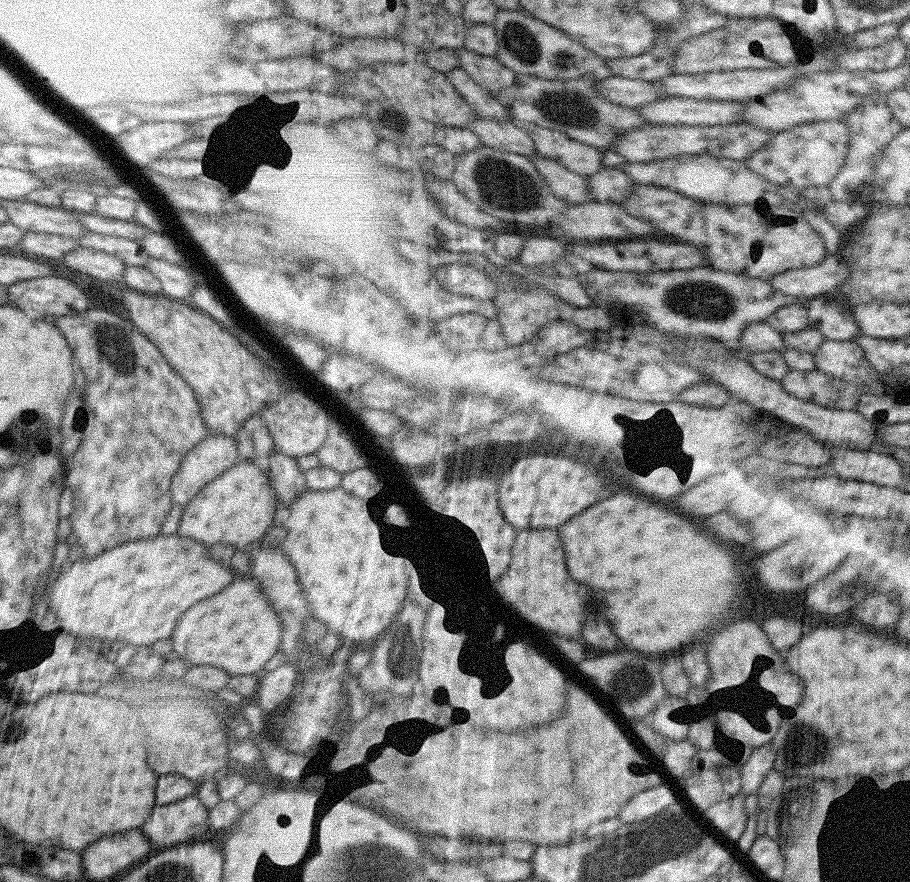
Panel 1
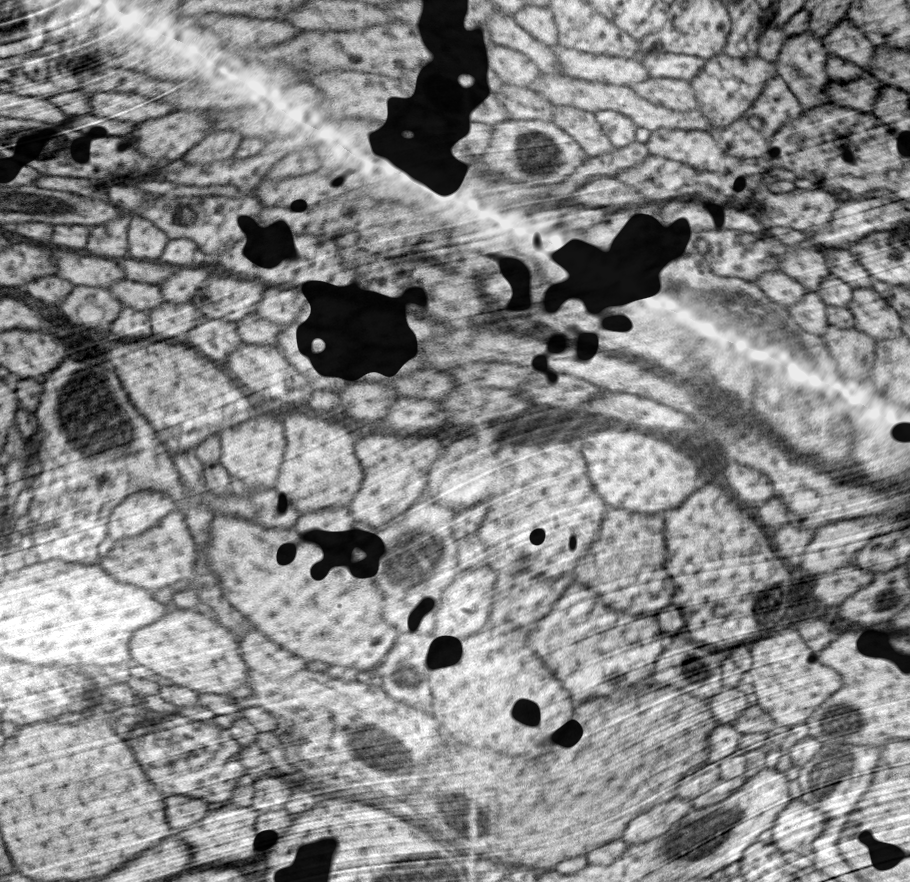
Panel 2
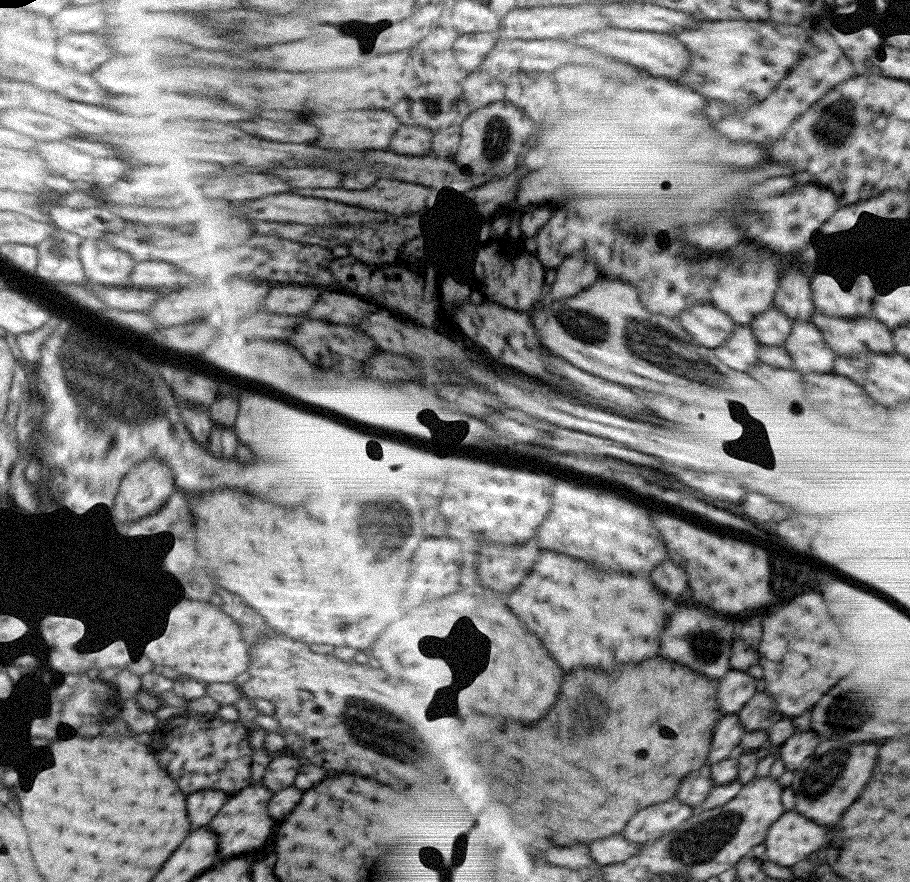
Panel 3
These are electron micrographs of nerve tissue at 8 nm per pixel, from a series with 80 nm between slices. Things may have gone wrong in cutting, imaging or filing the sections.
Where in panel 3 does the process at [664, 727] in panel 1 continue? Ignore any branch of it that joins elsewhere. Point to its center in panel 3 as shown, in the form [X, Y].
[735, 692]

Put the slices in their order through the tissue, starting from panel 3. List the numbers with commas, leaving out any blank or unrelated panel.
3, 2, 1

